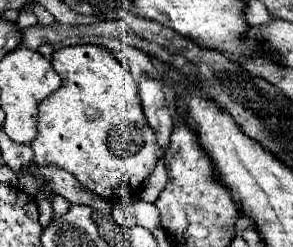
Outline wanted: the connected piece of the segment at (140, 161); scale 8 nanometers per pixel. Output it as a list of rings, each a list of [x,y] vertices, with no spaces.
[[[94,44],[66,46],[54,52],[52,66],[60,74],[64,86],[48,96],[40,104],[38,116],[38,136],[32,142],[34,162],[44,166],[52,164],[66,172],[72,172],[82,186],[96,192],[106,200],[124,200],[136,196],[144,184],[144,180],[154,172],[158,160],[164,156],[164,148],[160,148],[140,104],[136,82],[128,68],[116,60],[106,48]]]

